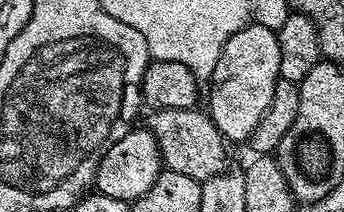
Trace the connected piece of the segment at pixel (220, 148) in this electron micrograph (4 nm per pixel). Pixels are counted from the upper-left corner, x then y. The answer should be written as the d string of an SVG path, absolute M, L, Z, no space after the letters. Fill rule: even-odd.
M193 107L164 109L154 111L151 116L148 130L156 137L165 170L184 173L184 177L192 177L199 181L211 179L227 170L227 140L222 138L220 129L216 129L205 110Z

